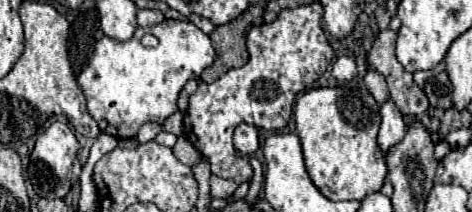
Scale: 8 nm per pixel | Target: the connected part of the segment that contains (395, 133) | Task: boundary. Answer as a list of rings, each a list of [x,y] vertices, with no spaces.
[[[387,100],[381,106],[381,128],[379,128],[379,136],[377,136],[383,154],[387,154],[387,150],[391,146],[395,146],[397,142],[401,142],[403,136],[405,136],[405,120],[403,120],[403,114],[393,104],[393,100]]]

